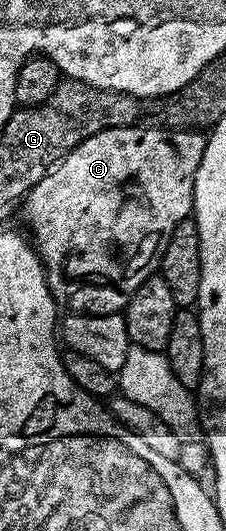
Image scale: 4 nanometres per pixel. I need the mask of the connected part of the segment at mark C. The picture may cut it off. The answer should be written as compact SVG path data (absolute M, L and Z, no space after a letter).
M139 125L112 126L103 132L95 132L95 136L87 136L87 140L83 140L71 152L64 154L25 195L23 205L25 205L25 222L30 230L28 233L31 235L37 255L41 258L41 265L45 268L45 278L49 282L49 290L58 307L69 312L87 314L115 314L124 311L131 296L160 267L161 257L167 248L171 232L175 232L179 223L192 215L195 172L205 151L206 135L197 128L177 128L172 131L174 134L164 134L163 131L164 129L161 128L146 128L144 125Z

